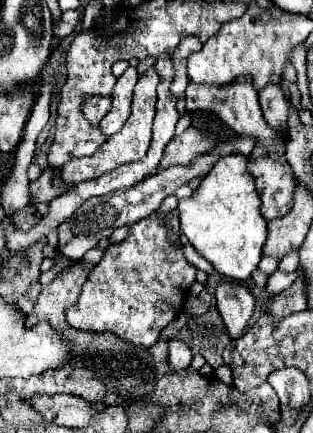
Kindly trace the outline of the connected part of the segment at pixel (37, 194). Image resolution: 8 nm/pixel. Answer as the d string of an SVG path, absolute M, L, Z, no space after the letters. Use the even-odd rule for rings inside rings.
M47 167L47 169L43 169L43 173L37 181L29 183L29 191L33 193L33 197L37 201L47 201L49 203L51 199L65 193L65 187L55 187L53 185L53 177L55 177L55 171L51 167Z

